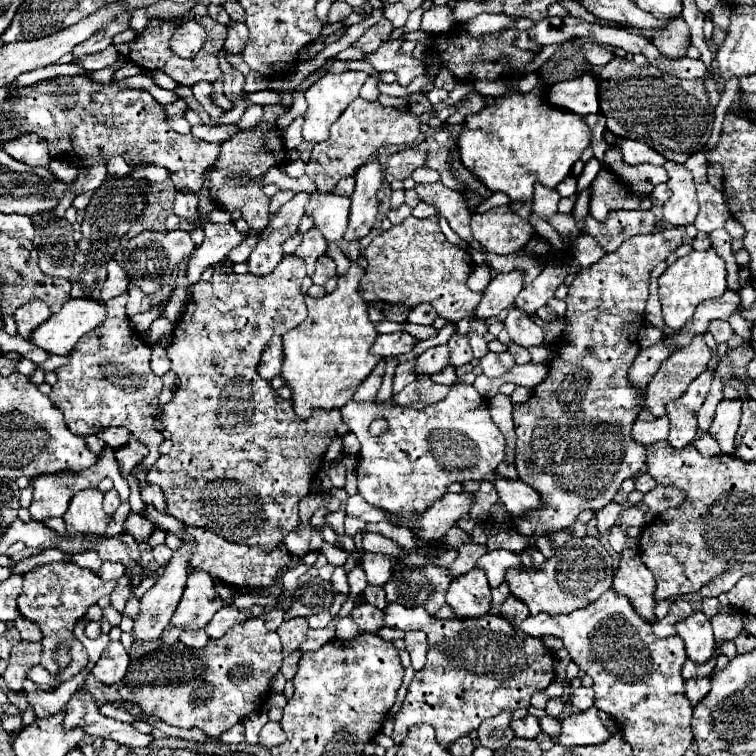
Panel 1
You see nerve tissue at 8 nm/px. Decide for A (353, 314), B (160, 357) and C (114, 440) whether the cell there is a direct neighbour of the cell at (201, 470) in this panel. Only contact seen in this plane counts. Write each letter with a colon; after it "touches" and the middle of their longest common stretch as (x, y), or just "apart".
A: touches (311, 413)
B: touches (168, 358)
C: apart

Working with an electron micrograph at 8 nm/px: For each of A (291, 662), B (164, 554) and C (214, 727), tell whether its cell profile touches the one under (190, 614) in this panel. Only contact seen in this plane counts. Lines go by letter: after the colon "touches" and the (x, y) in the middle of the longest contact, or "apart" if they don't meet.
A: apart
B: apart
C: touches (170, 644)

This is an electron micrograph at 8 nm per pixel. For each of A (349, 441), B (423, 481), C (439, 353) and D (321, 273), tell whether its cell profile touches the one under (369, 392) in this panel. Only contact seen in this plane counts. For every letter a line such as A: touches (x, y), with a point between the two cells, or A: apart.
A: apart
B: touches (362, 401)
C: apart
D: apart

